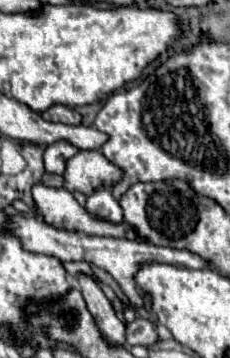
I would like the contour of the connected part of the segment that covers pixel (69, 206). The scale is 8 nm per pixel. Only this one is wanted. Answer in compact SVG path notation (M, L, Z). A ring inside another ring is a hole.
M35 184L31 188L31 196L33 196L33 202L35 202L37 214L57 230L83 232L83 234L89 234L89 236L111 236L111 238L129 238L129 240L137 240L137 242L147 242L145 238L139 238L137 230L133 226L127 226L127 222L119 222L119 226L115 226L115 222L103 222L103 218L95 218L65 188L49 188L49 186L43 186L43 184Z

